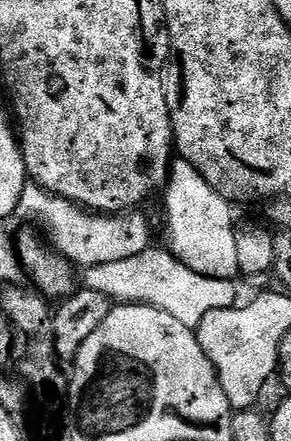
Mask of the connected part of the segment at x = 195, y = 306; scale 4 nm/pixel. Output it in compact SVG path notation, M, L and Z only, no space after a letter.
M159 245L147 247L138 257L126 257L126 261L109 261L107 265L94 265L87 268L82 275L82 283L85 288L94 293L102 293L106 298L115 301L117 304L144 303L154 309L162 309L162 313L170 313L170 317L182 321L182 325L196 329L200 326L206 313L214 309L230 309L237 306L240 291L237 280L218 280L214 277L205 277L190 269L182 260L176 258L172 252Z

